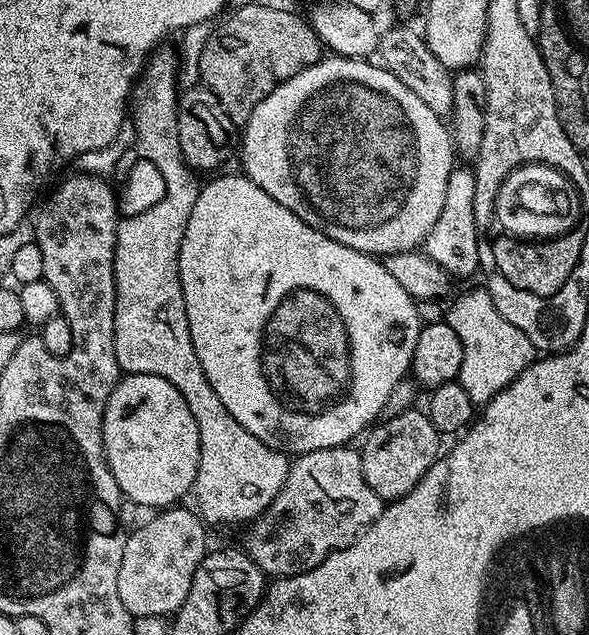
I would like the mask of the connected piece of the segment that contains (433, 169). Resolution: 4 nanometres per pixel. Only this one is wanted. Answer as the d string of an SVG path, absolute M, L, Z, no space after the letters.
M339 56L321 57L320 61L310 68L298 72L298 76L290 76L290 80L274 88L274 92L270 92L270 96L266 96L266 100L262 100L262 104L254 108L248 121L243 123L238 154L239 157L244 157L243 173L252 178L254 184L262 188L262 192L270 192L270 196L274 196L274 200L278 200L282 208L290 208L290 212L294 212L298 220L310 224L310 228L318 228L330 240L338 240L338 244L346 244L358 252L373 256L414 250L423 243L442 212L447 181L450 180L454 167L452 136L443 117L430 112L430 108L426 108L426 104L422 104L422 100L418 100L418 96L414 96L414 92L410 92L410 88L406 88L406 84L402 84L398 76L385 70L383 65L372 60Z

